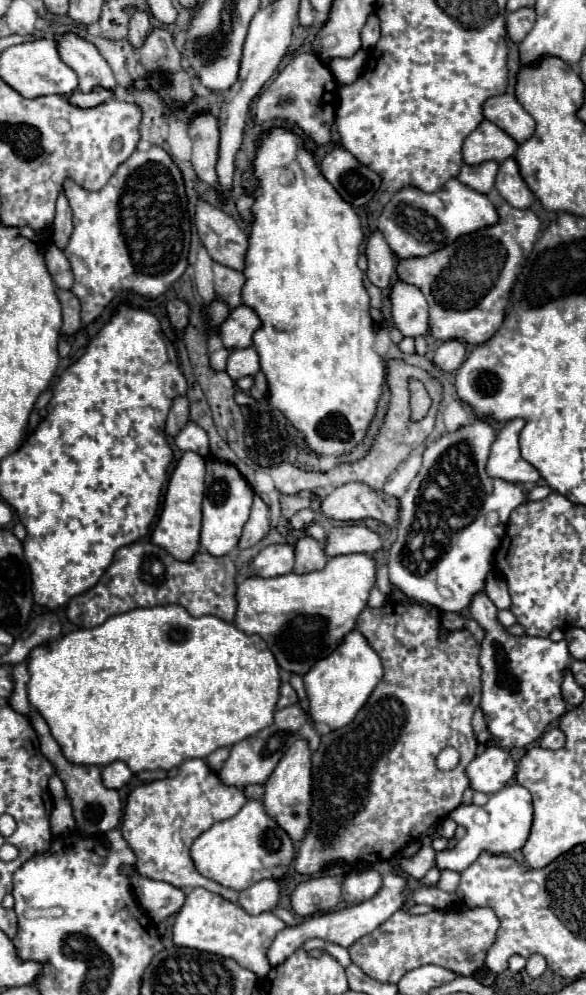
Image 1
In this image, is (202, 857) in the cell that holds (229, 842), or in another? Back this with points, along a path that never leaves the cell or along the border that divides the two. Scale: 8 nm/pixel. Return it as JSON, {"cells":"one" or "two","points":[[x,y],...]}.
{"cells":"one","points":[[203,854]]}

